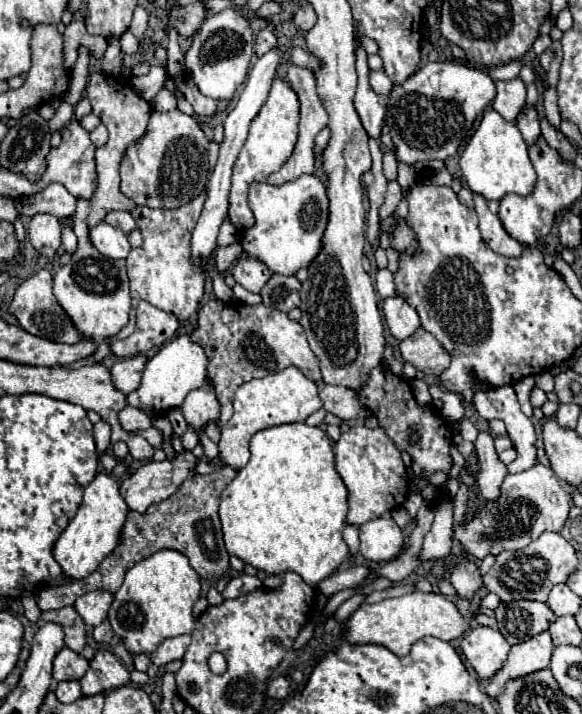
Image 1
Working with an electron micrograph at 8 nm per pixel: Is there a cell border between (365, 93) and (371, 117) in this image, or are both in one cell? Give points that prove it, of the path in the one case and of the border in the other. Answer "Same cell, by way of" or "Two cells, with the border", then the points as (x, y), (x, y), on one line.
Same cell, by way of (372, 106)

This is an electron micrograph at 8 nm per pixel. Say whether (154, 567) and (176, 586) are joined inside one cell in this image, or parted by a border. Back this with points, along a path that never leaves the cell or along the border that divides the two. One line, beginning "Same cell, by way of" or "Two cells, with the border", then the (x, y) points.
Same cell, by way of (163, 575)

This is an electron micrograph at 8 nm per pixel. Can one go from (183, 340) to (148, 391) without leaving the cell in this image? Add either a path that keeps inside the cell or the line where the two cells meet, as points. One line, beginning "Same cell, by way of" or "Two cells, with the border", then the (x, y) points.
Same cell, by way of (168, 368)

